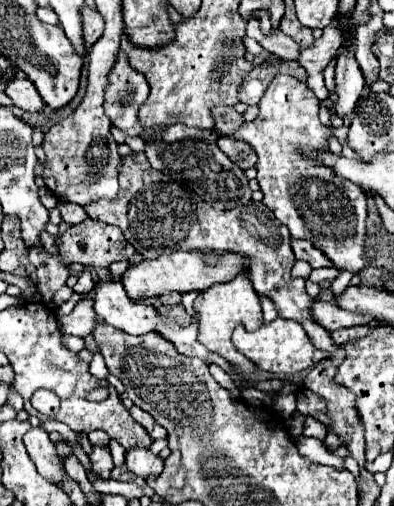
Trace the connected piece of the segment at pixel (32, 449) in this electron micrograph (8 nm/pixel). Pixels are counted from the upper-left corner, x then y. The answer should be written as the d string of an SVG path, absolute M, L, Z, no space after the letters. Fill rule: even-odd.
M41 426L31 428L23 436L23 444L25 444L27 454L31 456L35 468L39 470L39 474L43 474L43 478L49 480L49 482L53 482L55 486L61 486L61 482L65 478L63 462L57 456L55 444L49 440L47 432Z

